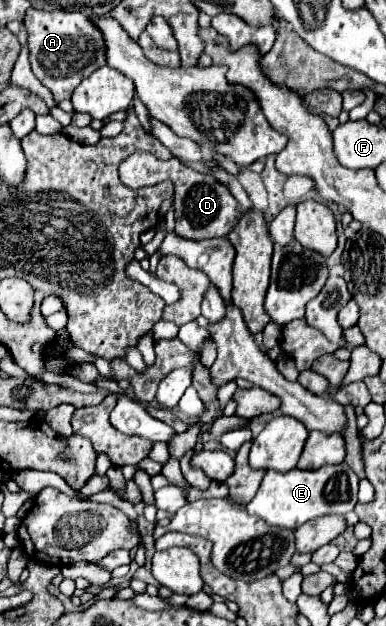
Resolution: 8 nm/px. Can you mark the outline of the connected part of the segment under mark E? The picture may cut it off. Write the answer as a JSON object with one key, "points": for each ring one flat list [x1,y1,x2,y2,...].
{"points":[[347,464,339,466,323,466,319,470,299,470,291,472,267,472,259,492,247,504,247,512,265,520,271,526,281,526,295,530,299,524,305,524,313,518,329,516,329,514,347,514,357,504,357,484,359,478]]}

